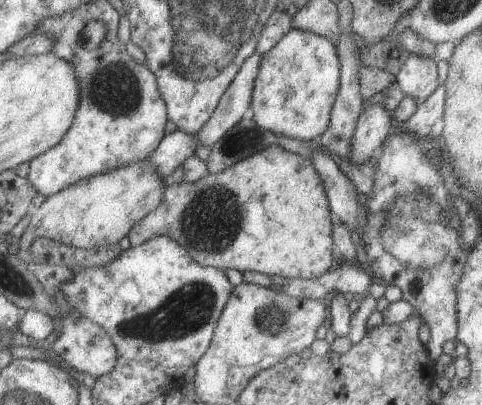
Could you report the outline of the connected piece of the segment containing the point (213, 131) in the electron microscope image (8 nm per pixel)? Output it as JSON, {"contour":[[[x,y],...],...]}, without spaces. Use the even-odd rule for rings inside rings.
{"contour":[[[256,52],[243,64],[234,83],[223,96],[214,116],[195,134],[199,146],[212,148],[233,126],[250,115],[255,92],[255,80],[258,80],[262,68],[263,54]]]}

